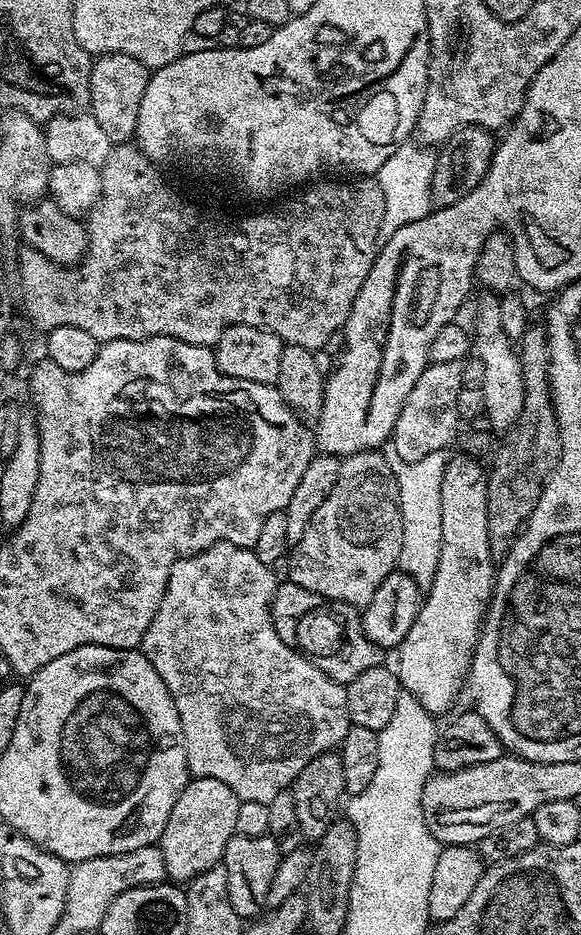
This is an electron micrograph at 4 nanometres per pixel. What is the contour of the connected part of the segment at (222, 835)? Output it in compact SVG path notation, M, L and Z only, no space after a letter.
M197 776L189 779L178 802L174 802L174 810L170 810L170 818L158 841L158 847L166 858L166 870L173 881L193 880L198 874L210 870L214 865L223 861L226 842L230 842L230 838L237 835L236 823L240 802L241 800L236 797L234 790L230 790L230 786L226 786L226 782L218 782L218 778Z

